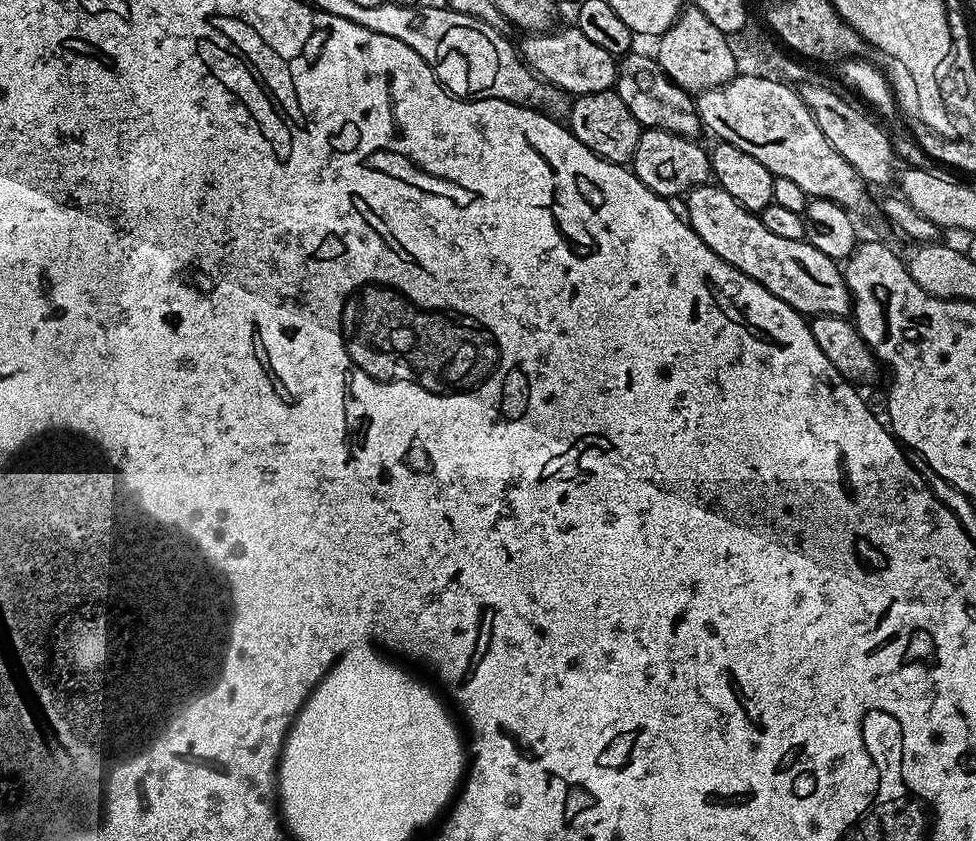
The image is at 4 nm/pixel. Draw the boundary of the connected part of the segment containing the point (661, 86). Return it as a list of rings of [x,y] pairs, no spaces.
[[[633,50],[623,57],[616,70],[614,91],[618,94],[618,98],[622,98],[622,102],[626,102],[626,107],[630,109],[630,114],[634,114],[641,129],[666,130],[670,134],[685,136],[688,140],[696,140],[699,132],[702,132],[693,93],[686,92],[682,86],[675,84],[664,73],[655,55],[648,53],[647,56],[644,52]]]

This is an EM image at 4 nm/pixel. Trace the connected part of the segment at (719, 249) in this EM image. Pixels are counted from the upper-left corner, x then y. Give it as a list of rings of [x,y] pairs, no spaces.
[[[709,182],[698,186],[694,190],[690,190],[686,197],[686,203],[688,203],[688,216],[686,212],[686,223],[691,231],[696,233],[697,240],[704,243],[704,247],[710,249],[713,256],[717,256],[723,263],[734,266],[737,272],[741,272],[745,278],[758,282],[761,288],[768,291],[769,296],[777,296],[782,298],[784,304],[789,304],[793,311],[803,314],[805,317],[811,318],[813,316],[842,316],[847,317],[852,311],[852,295],[848,289],[848,284],[844,280],[844,273],[841,265],[835,260],[826,258],[826,254],[822,254],[822,250],[814,250],[814,246],[810,246],[807,240],[802,239],[798,242],[790,242],[787,238],[781,238],[770,234],[770,230],[766,230],[766,226],[762,226],[759,215],[755,212],[748,212],[738,202],[734,202],[734,198],[730,198],[730,194],[726,194],[726,190],[722,190],[715,183]]]

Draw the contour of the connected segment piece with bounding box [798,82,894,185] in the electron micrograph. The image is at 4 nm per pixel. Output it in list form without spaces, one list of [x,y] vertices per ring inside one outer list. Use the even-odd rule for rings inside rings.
[[[824,84],[799,85],[798,91],[802,102],[814,114],[814,122],[818,122],[818,130],[826,134],[826,142],[858,170],[858,174],[869,185],[888,184],[892,180],[892,160],[894,161],[893,141],[867,116],[869,113],[863,107],[855,108],[848,100],[843,100],[832,88]]]

